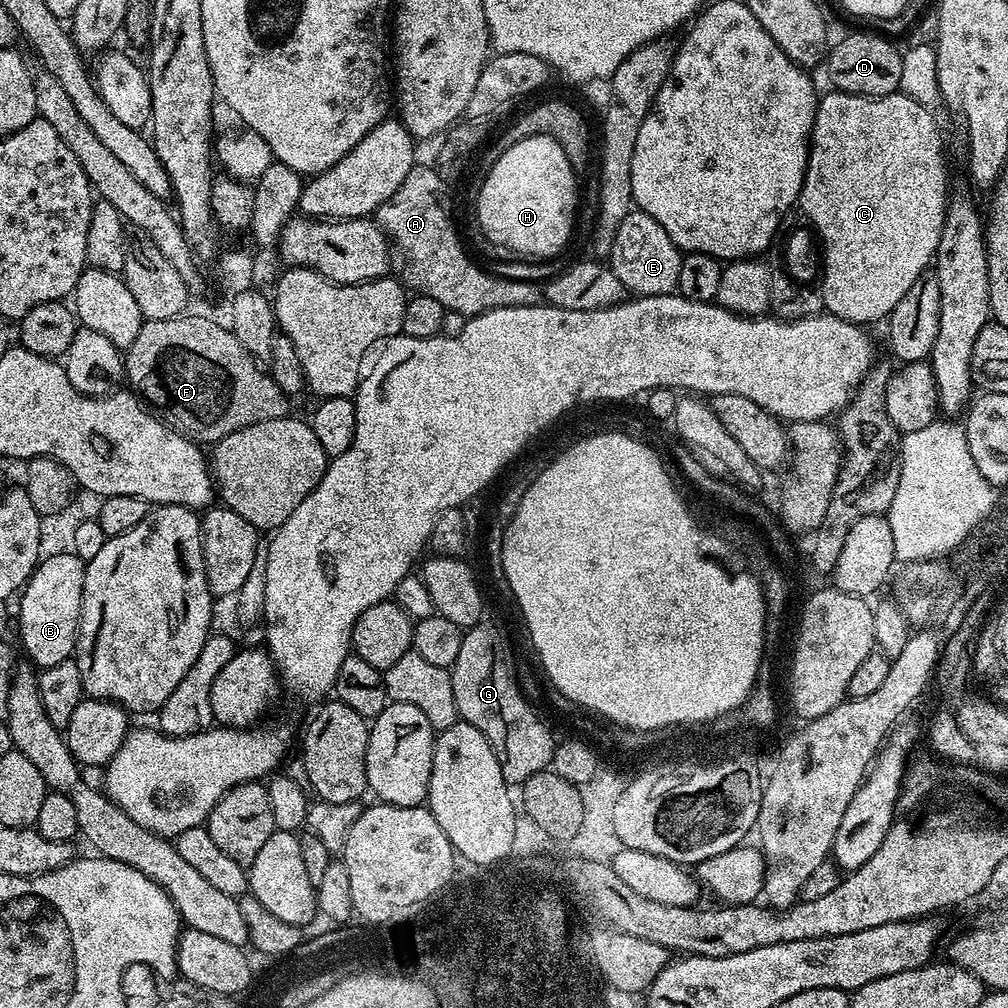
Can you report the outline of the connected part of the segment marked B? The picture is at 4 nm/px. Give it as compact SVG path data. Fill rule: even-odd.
M73 551L45 555L19 593L20 644L37 669L73 659L84 597L84 566L85 561Z

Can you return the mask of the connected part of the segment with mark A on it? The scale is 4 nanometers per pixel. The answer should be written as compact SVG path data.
M412 167L406 182L402 182L395 194L374 213L374 219L384 235L397 249L400 247L408 259L407 283L412 283L419 295L438 298L445 309L457 311L467 318L495 308L541 303L542 288L539 283L511 280L508 276L491 276L468 257L443 202L436 200L444 186L446 188L445 181L435 167L420 167Z

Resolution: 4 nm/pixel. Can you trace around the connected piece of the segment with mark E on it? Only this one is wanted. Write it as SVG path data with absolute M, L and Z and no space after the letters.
M633 210L622 218L618 226L610 253L610 267L629 293L636 296L671 296L678 289L681 255L676 244L670 242L670 234L666 234L666 230L662 230L650 214Z

